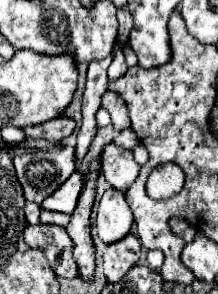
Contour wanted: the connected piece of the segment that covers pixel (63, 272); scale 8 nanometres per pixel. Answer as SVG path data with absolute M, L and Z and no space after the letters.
M36 224L24 228L24 242L30 248L42 250L58 278L76 278L78 268L72 256L72 240L62 226Z

